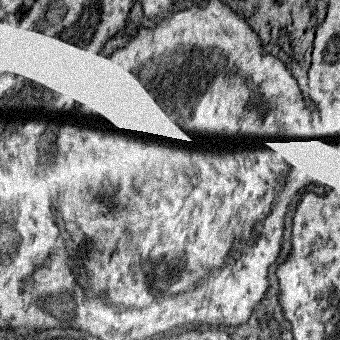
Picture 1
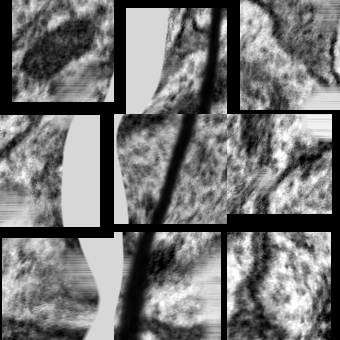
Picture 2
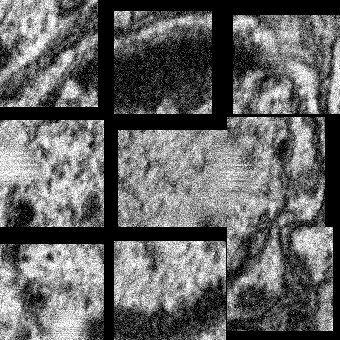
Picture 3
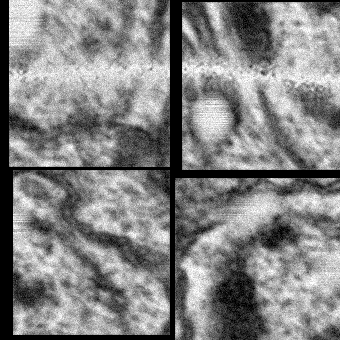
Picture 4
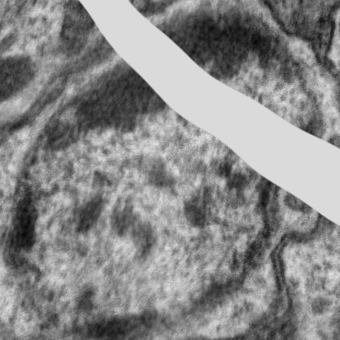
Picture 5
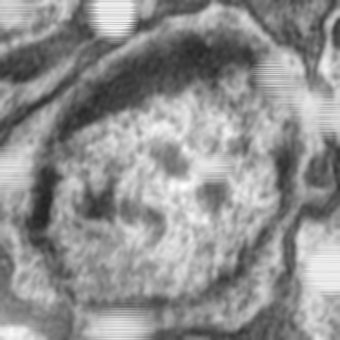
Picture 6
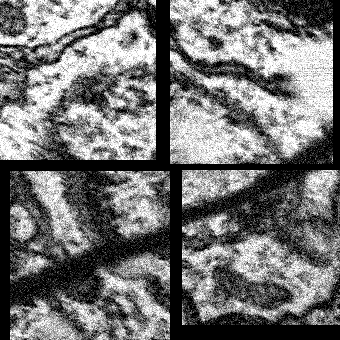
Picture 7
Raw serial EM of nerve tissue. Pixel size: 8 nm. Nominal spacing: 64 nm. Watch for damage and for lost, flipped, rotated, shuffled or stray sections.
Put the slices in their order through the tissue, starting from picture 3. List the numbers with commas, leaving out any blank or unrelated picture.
3, 5, 6, 4, 1, 7, 2

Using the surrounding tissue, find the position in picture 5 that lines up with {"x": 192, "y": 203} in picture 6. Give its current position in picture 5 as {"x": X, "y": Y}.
{"x": 181, "y": 217}

